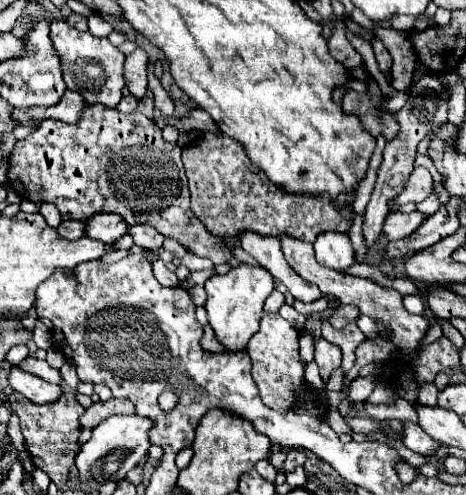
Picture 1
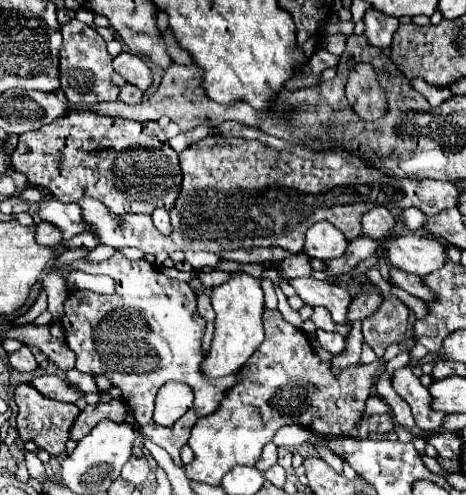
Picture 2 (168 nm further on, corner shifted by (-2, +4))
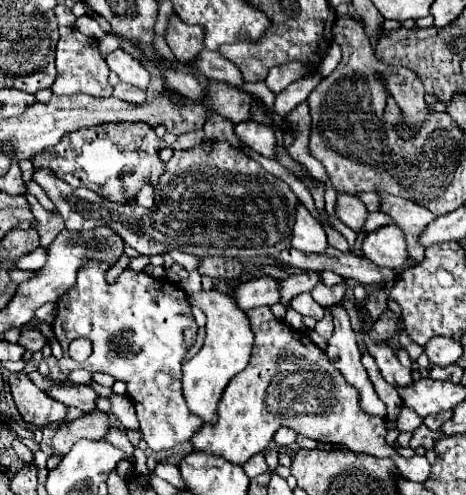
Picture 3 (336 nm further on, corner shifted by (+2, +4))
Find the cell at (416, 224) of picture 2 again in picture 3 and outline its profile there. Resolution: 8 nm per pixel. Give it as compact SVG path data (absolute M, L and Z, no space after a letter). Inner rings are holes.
M370 212L366 222L364 222L364 226L362 226L362 230L364 232L372 232L372 230L376 230L380 226L386 226L386 224L392 224L392 220L388 220L388 216L378 214L378 212Z

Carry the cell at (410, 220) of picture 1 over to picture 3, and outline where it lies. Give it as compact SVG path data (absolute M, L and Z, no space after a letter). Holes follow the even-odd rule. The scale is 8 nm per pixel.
M338 194L336 196L336 218L352 228L354 232L360 232L360 226L364 224L364 218L368 216L366 206L352 194Z

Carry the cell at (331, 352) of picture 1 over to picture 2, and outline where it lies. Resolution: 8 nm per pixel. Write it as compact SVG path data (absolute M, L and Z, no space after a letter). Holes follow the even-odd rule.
M316 330L316 340L318 340L320 346L322 346L324 350L328 350L330 354L340 354L340 352L344 350L344 338L342 338L340 334Z

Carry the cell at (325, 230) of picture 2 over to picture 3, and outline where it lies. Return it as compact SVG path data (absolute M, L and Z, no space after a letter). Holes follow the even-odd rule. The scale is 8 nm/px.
M300 204L296 208L296 224L292 232L292 246L302 252L320 254L320 250L328 248L326 234L322 226L314 220L314 216Z

